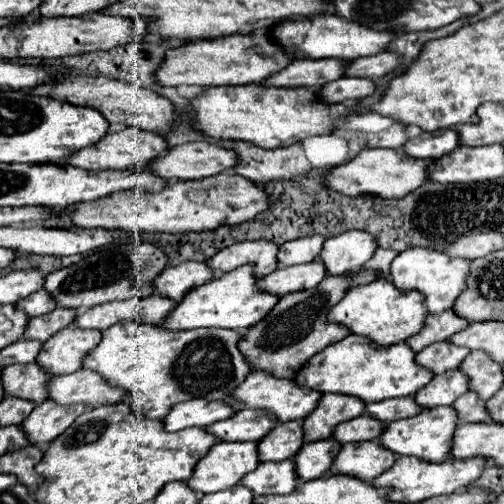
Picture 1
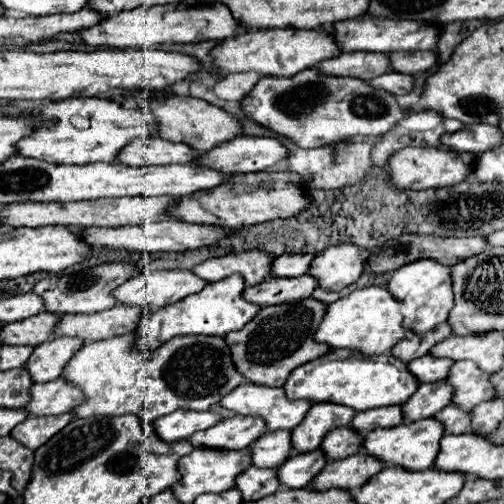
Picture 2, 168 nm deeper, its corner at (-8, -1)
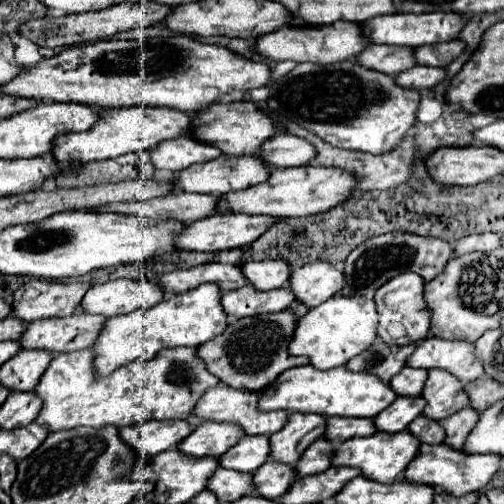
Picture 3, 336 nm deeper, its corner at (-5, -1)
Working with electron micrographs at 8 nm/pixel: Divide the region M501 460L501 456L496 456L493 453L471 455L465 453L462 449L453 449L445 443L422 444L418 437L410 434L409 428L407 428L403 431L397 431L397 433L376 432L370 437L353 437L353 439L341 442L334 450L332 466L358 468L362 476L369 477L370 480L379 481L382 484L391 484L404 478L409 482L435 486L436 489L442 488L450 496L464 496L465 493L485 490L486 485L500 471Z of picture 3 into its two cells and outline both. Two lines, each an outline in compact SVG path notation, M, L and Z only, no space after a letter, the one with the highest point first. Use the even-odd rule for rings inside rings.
M409 428L397 433L376 432L370 437L353 437L336 446L332 466L358 468L362 476L382 484L391 484L404 478L405 471L418 453L422 443L410 434Z
M445 443L435 445L422 444L412 463L408 465L404 479L442 490L450 496L464 496L465 493L485 490L486 485L492 481L500 471L502 457L493 453L471 455L462 449L453 449Z

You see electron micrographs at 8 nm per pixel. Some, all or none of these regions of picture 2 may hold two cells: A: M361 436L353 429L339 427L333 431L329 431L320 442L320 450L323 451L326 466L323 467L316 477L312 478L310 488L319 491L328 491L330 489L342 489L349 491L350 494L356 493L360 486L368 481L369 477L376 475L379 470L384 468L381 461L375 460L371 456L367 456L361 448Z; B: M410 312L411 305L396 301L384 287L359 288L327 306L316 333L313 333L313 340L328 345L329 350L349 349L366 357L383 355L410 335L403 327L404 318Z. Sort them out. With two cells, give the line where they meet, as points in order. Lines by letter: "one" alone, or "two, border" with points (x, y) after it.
A: two, border (361, 451), (337, 460), (327, 461)
B: one

